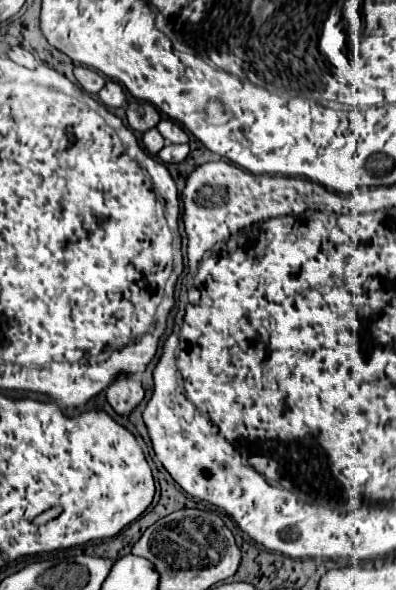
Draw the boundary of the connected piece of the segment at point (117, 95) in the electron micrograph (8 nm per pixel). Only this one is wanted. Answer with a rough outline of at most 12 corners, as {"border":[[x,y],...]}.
{"border":[[107,79],[99,91],[107,107],[125,105],[123,87]]}

